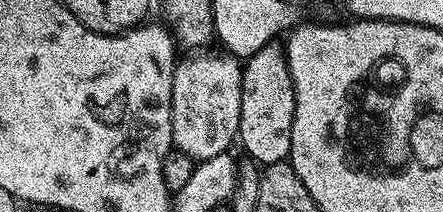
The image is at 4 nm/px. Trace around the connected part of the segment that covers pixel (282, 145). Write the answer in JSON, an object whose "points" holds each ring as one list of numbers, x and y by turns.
{"points":[[272,43,247,58,241,71,241,114,237,136,239,145,245,148,244,156,261,167,286,160,291,151,291,123,294,115,295,87,285,58,285,50,280,44]]}

